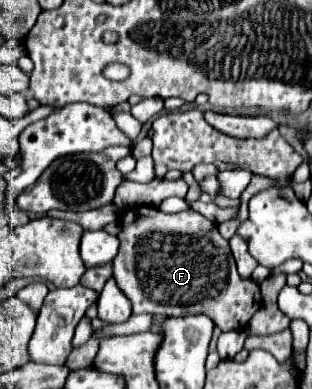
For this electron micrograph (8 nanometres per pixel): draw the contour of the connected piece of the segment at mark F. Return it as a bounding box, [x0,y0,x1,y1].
[113,205,261,331]

